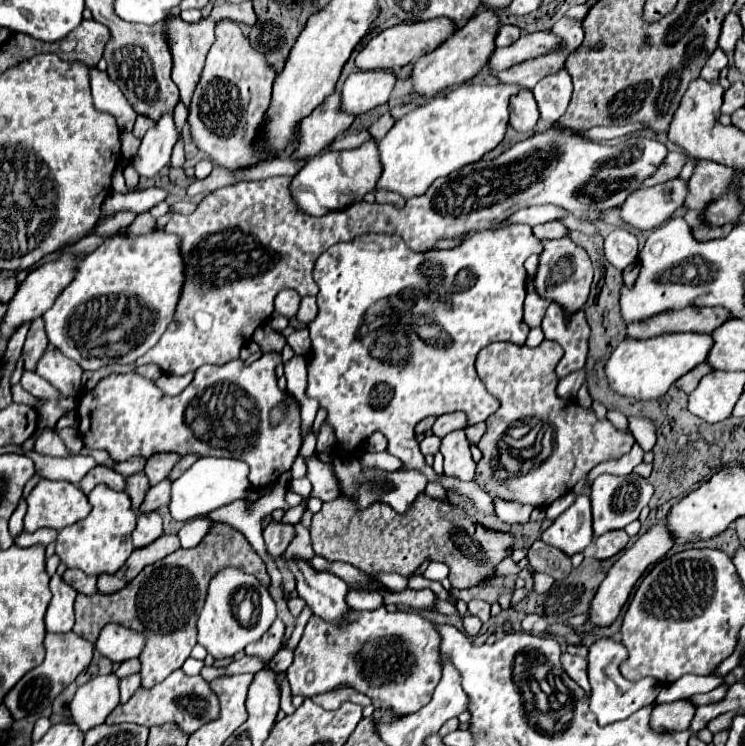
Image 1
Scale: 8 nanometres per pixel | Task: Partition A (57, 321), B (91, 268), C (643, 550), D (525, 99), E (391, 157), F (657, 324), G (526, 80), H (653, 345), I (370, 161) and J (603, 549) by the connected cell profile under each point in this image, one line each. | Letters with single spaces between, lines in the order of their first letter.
A B
C
D
E
F
G
H
I
J

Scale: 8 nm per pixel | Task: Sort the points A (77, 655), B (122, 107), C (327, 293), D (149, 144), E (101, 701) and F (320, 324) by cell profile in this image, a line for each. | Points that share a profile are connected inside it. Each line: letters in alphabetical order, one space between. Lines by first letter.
A
B
C F
D
E

